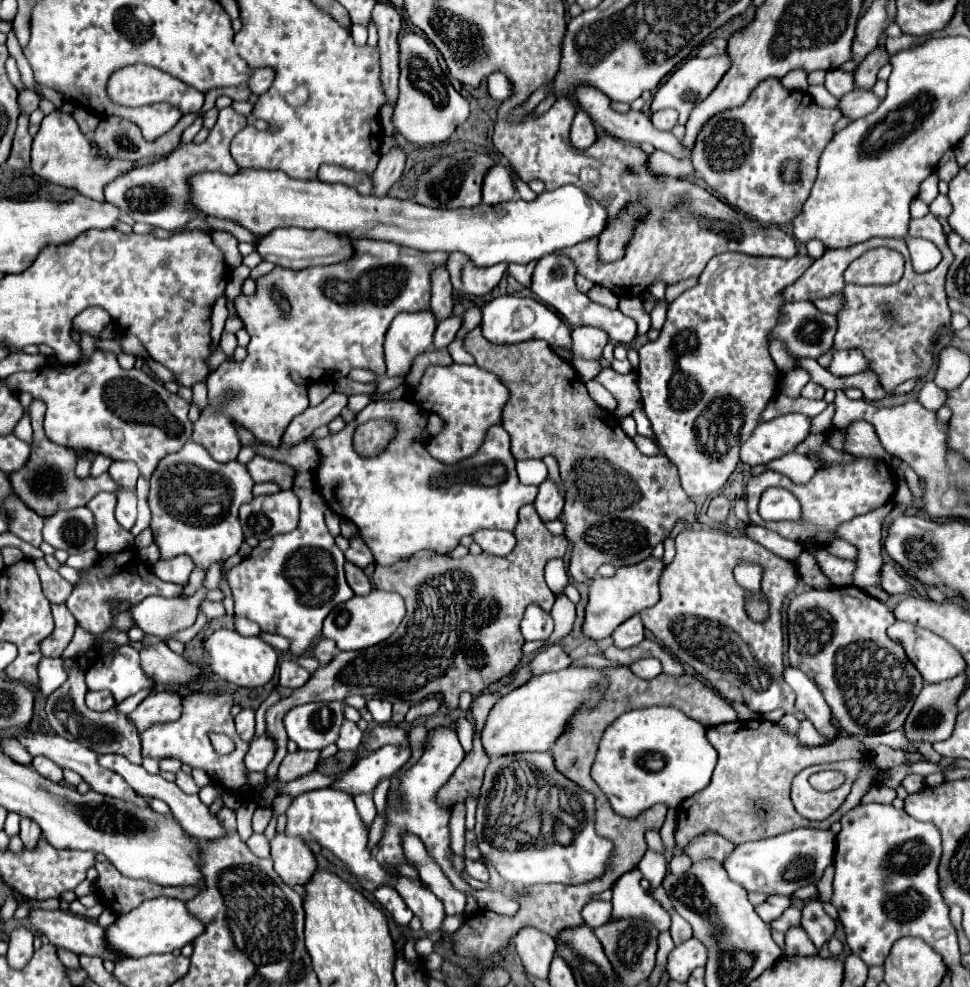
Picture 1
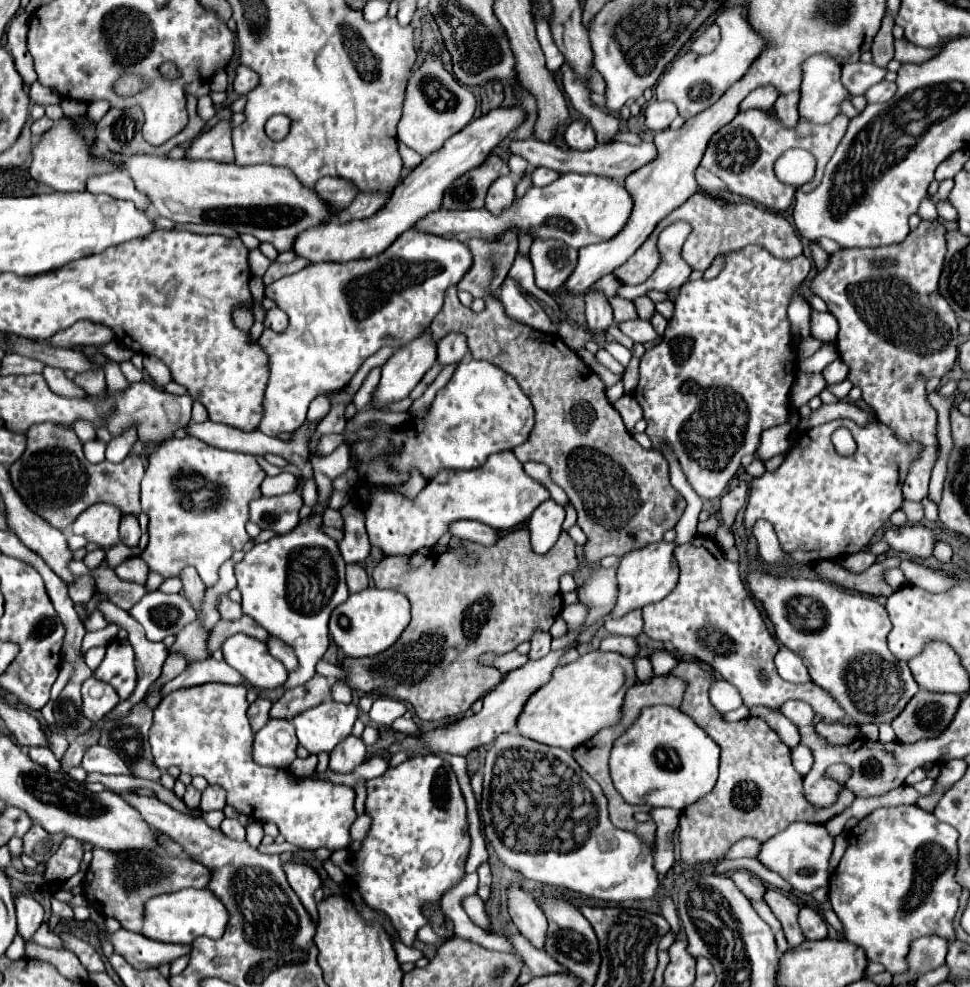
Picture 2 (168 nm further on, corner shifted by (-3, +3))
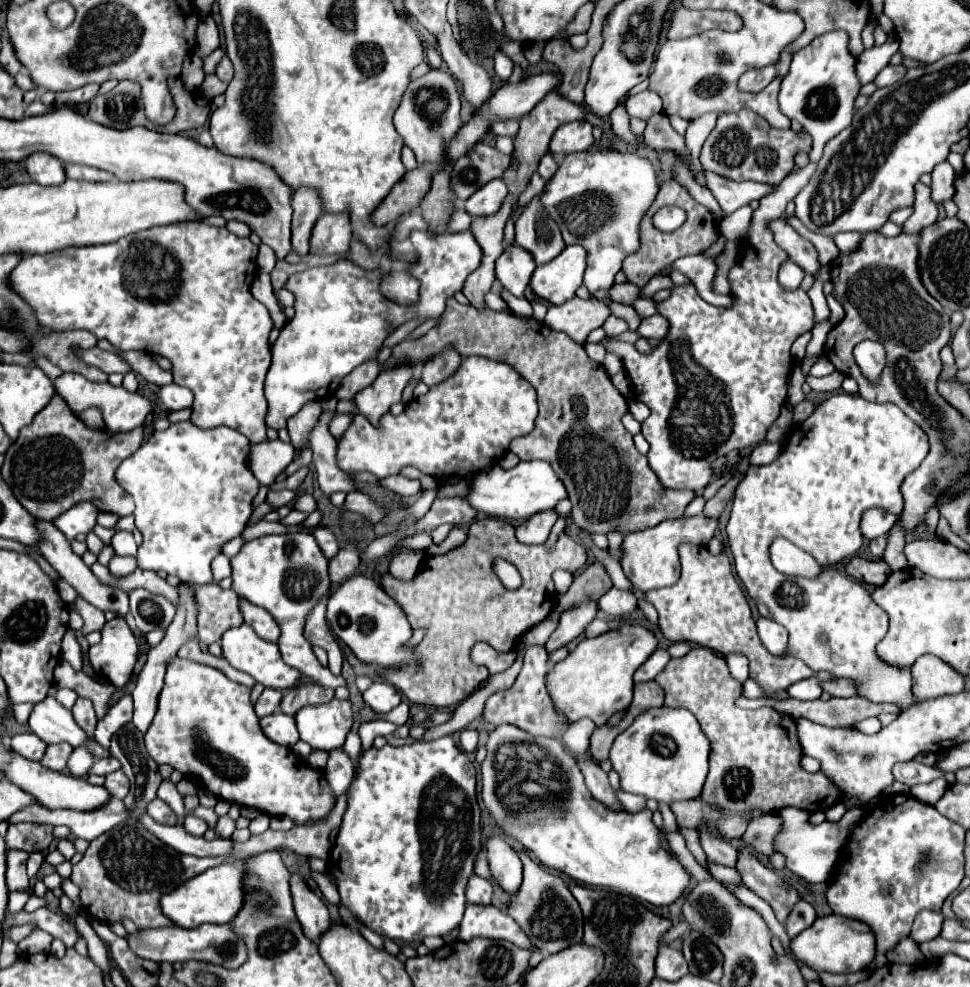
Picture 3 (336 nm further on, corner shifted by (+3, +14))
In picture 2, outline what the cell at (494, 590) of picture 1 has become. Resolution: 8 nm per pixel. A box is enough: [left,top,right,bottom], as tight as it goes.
[341,525,579,721]

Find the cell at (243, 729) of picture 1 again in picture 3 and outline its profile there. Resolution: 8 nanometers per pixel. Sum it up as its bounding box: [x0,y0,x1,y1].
[255,688,283,718]

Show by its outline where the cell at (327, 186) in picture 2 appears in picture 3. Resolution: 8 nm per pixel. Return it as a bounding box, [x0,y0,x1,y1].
[291,188,323,256]

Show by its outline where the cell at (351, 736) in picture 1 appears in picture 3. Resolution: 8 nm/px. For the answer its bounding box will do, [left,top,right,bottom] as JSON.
[323,750,355,798]

